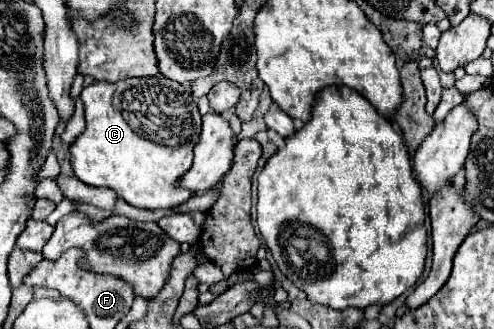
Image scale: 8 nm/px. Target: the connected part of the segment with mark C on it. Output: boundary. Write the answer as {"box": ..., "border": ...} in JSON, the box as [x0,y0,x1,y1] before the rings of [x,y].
{"box":[71,77,201,209],"border":[[[137,77],[137,79],[125,79],[125,81],[117,81],[117,83],[97,81],[97,83],[93,83],[93,85],[89,85],[89,87],[83,89],[81,99],[85,103],[85,121],[87,121],[87,127],[77,137],[77,141],[71,145],[71,167],[73,167],[73,173],[75,173],[77,179],[81,179],[83,183],[93,185],[93,187],[109,187],[119,197],[123,197],[129,205],[139,207],[139,209],[173,209],[173,207],[183,205],[187,199],[191,199],[195,195],[195,191],[183,189],[183,187],[177,185],[177,181],[191,169],[193,147],[197,145],[199,135],[201,135],[201,115],[199,115],[197,103],[193,101],[189,85],[179,85],[179,83],[175,83],[171,79],[163,79],[163,77]]]}

